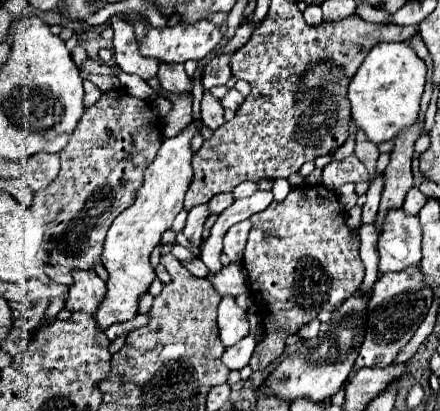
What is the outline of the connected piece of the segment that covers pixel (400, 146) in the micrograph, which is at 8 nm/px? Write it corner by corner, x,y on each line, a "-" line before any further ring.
414,124
408,130
402,130
394,138
394,150
390,152
390,164
384,170
384,192
382,192
380,212
376,220
378,230
380,230
380,222
384,220
384,214
390,208
400,208
406,192
412,188
412,154
414,154
414,144
422,132
424,128
418,128

